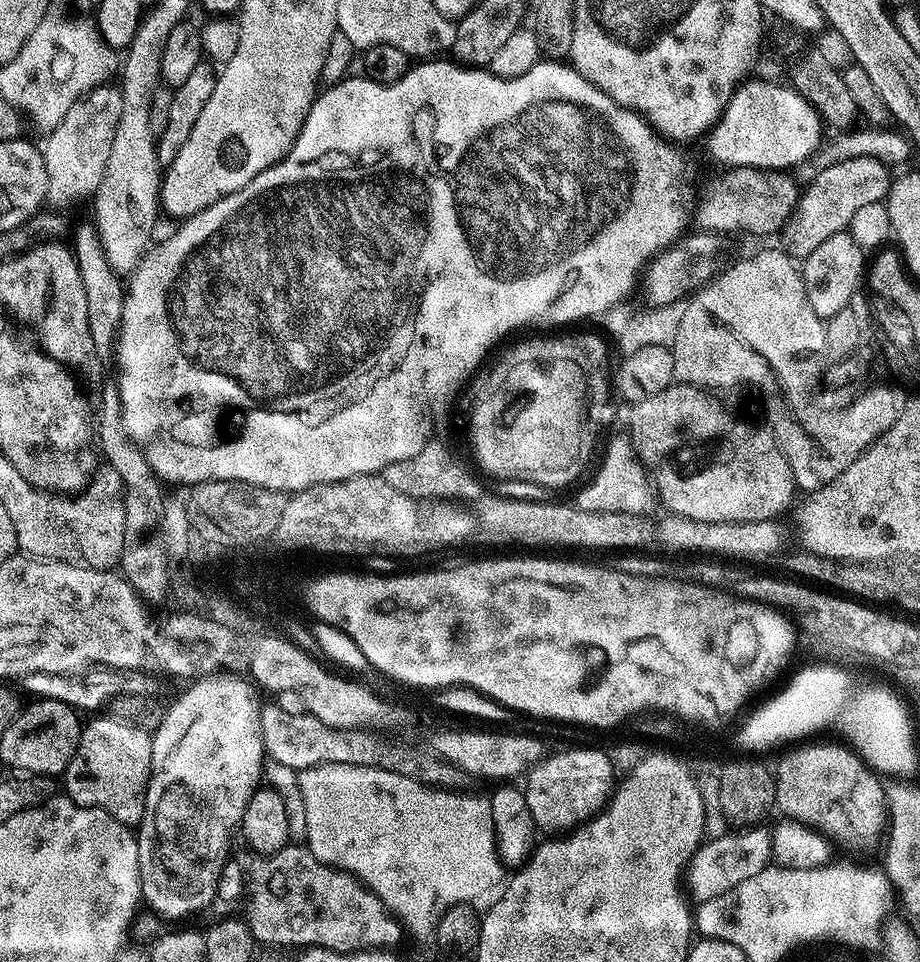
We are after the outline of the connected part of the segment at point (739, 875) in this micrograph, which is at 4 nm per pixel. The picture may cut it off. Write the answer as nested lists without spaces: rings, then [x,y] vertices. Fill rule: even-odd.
[[[753,826],[733,831],[731,834],[733,836],[720,836],[712,841],[709,839],[689,860],[686,869],[686,888],[688,884],[696,902],[726,894],[730,889],[746,882],[746,878],[754,878],[754,874],[763,872],[769,867],[772,833],[767,827],[764,829],[764,826]]]

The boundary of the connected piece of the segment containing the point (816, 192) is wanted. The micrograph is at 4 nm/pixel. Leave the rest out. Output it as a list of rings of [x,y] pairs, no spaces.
[[[862,156],[853,160],[840,160],[828,168],[822,168],[807,181],[800,193],[800,200],[792,212],[792,217],[782,229],[783,247],[789,256],[803,258],[814,254],[826,238],[845,231],[851,225],[854,213],[869,202],[881,202],[888,195],[890,183],[889,165],[874,157]]]

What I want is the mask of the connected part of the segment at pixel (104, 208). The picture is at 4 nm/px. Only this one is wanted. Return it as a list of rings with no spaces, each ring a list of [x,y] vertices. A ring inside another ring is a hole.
[[[129,44],[127,49],[132,51],[132,60],[124,56],[122,64],[128,67],[128,80],[122,76],[118,80],[122,91],[121,120],[104,177],[94,193],[96,233],[106,254],[106,262],[110,262],[118,274],[131,273],[149,251],[153,243],[152,227],[156,224],[156,211],[159,213],[162,208],[162,167],[156,158],[157,139],[150,130],[150,106],[152,84],[158,88],[162,84],[161,78],[156,75],[156,64],[162,66],[162,50],[166,50],[166,44],[144,44],[144,56],[140,56],[140,44],[136,44],[136,48]]]

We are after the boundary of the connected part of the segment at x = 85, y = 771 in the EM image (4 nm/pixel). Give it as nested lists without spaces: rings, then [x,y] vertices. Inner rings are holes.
[[[105,718],[105,720],[87,721],[86,727],[80,734],[80,745],[76,748],[74,758],[68,764],[68,771],[63,773],[62,781],[64,780],[63,791],[66,793],[68,799],[73,800],[75,804],[81,804],[83,808],[101,808],[112,815],[115,820],[122,824],[129,826],[139,825],[140,821],[144,819],[144,795],[148,789],[148,780],[152,776],[152,737],[143,727],[135,724],[124,724],[121,720],[114,720]]]

